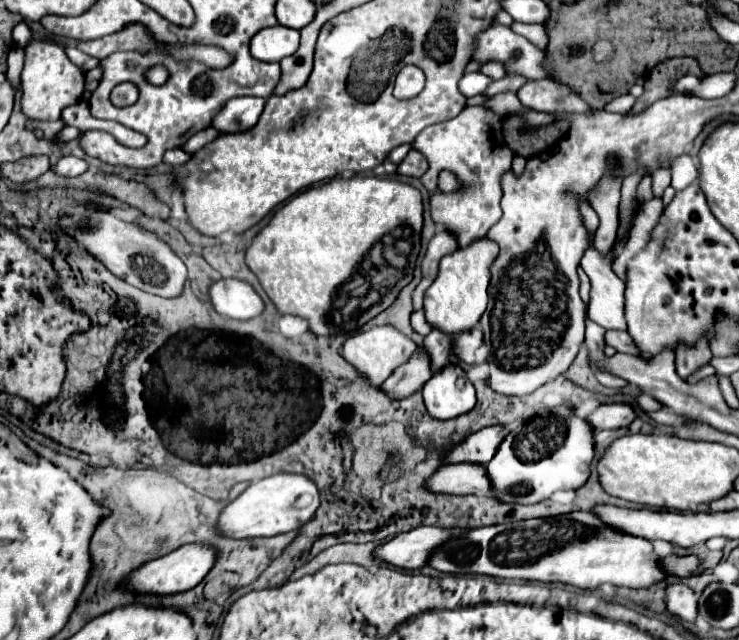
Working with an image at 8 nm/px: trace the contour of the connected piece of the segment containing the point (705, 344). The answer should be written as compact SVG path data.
M701 336L701 340L695 340L693 344L677 344L677 374L685 380L691 372L695 372L695 368L703 366L709 362L709 358L713 356L709 350L709 340L707 336Z

